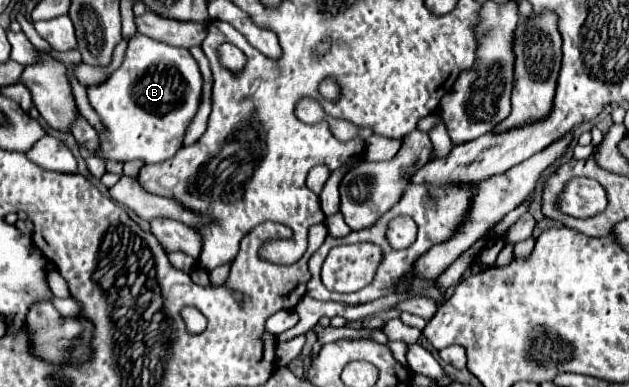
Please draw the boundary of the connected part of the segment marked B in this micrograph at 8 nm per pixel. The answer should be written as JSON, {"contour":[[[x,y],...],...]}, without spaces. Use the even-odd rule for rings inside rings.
{"contour":[[[135,34],[129,40],[123,66],[103,82],[87,90],[91,106],[101,116],[107,132],[99,136],[101,156],[117,162],[143,160],[145,164],[165,162],[183,146],[183,136],[197,114],[203,78],[197,60],[187,48],[175,48],[149,36]]]}

